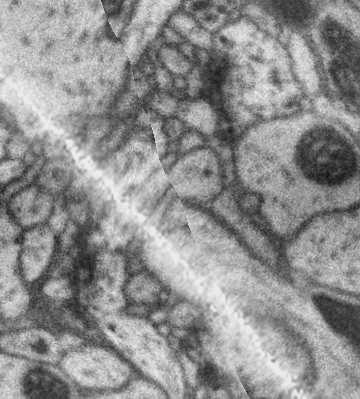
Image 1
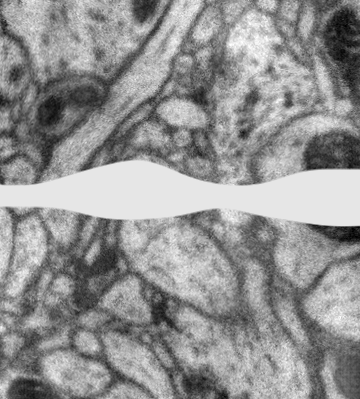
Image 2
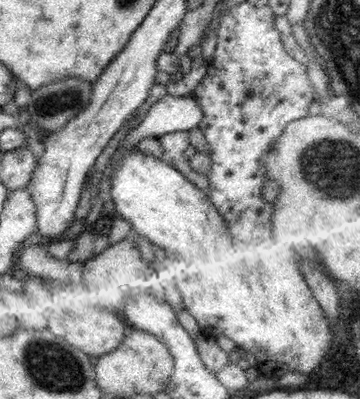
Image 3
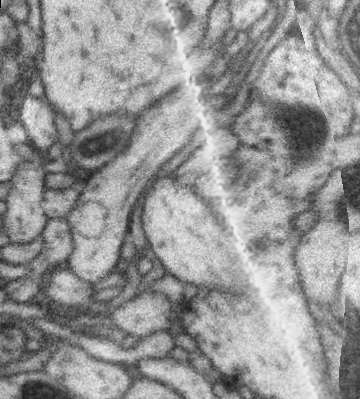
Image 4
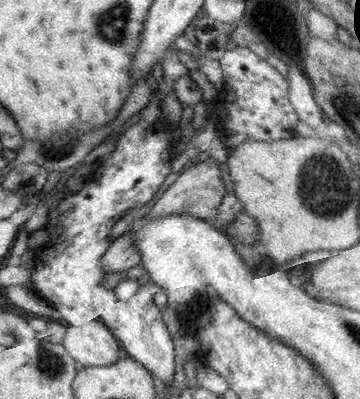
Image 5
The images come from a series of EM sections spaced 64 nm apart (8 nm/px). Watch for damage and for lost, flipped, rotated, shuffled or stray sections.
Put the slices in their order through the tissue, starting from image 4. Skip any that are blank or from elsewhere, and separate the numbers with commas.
4, 3, 2, 1, 5

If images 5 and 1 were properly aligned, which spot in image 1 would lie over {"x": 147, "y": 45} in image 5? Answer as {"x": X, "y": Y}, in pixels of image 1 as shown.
{"x": 140, "y": 20}

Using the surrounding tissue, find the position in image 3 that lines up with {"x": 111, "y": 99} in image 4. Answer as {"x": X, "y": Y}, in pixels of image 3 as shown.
{"x": 66, "y": 56}

